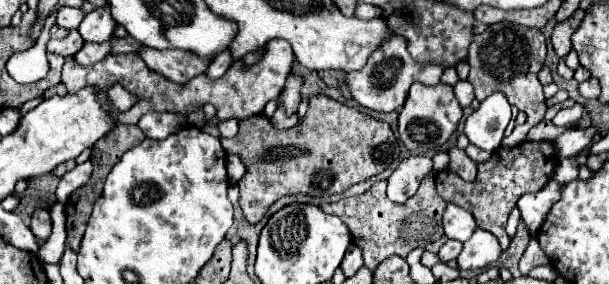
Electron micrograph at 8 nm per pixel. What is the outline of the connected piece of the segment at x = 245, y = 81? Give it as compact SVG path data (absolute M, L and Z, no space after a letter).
M272 40L268 42L268 50L264 54L264 58L260 62L256 62L254 66L250 66L248 70L244 70L244 66L238 62L234 62L226 74L218 80L210 80L208 76L200 74L196 78L192 78L188 84L180 86L168 78L164 78L158 72L152 72L144 60L140 60L138 54L108 54L104 60L92 64L92 66L80 66L76 64L74 58L66 58L64 70L62 70L62 82L66 84L68 92L78 92L82 90L82 86L100 86L102 90L110 88L112 82L120 82L128 92L136 94L140 100L136 102L136 106L132 106L132 110L124 112L124 114L116 114L118 122L122 124L136 124L140 120L140 116L144 116L146 112L192 112L198 106L204 104L214 104L214 108L218 110L218 118L220 122L224 120L244 120L248 116L256 116L262 114L266 102L278 98L280 88L284 86L290 70L292 70L292 62L294 62L294 52L290 48L290 44L286 40Z

